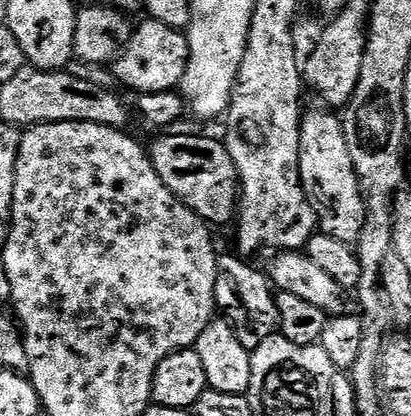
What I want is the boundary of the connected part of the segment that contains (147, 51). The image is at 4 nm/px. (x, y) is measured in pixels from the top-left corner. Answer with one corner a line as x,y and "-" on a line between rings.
145,18
143,22
135,24
130,41
114,60
116,79
122,86
129,87
132,93
136,95
176,91
179,88
182,77
186,73
186,65
188,64
187,34
183,30
171,27
170,25
162,25
162,21

